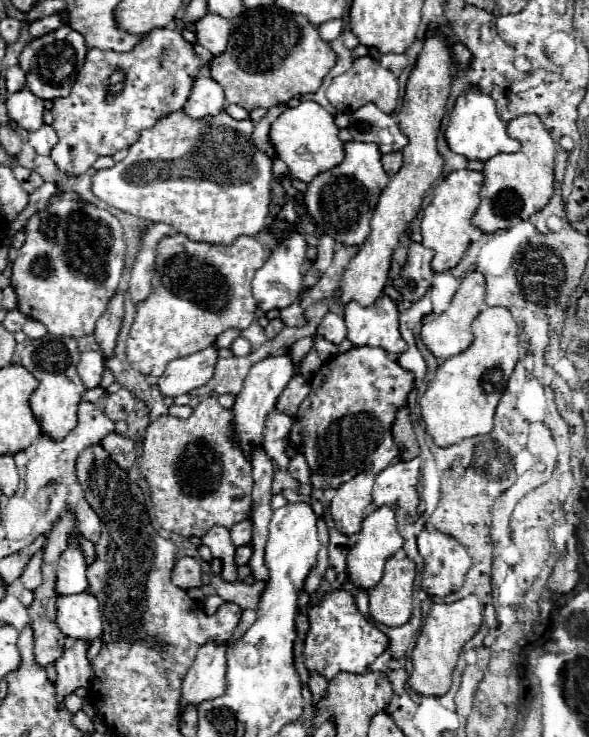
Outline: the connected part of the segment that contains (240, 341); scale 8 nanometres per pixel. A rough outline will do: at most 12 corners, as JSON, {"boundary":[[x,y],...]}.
{"boundary":[[239,336],[231,344],[233,356],[251,352],[249,340]]}

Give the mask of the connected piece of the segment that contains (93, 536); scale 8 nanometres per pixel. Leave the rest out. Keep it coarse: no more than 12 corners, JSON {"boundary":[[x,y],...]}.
{"boundary":[[85,498],[77,502],[77,532],[95,544],[101,520]]}

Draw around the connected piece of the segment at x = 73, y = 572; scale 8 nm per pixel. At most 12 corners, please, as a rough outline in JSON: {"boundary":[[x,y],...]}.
{"boundary":[[73,540],[57,566],[57,596],[89,588],[87,566]]}

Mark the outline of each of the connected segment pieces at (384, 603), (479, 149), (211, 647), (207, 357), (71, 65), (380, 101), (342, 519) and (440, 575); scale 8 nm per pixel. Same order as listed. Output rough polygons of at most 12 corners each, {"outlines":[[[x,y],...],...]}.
{"outlines":[[[391,556],[369,590],[369,614],[403,626],[413,612],[415,562]],[[469,86],[445,140],[467,160],[517,152],[495,100]],[[227,644],[199,648],[183,684],[181,706],[227,688]],[[209,346],[173,360],[159,378],[163,396],[207,384],[217,362]],[[61,26],[19,56],[27,88],[69,96],[85,60],[83,36]],[[371,56],[333,78],[327,100],[339,112],[375,104],[393,114],[397,76]],[[373,472],[335,490],[331,516],[339,532],[361,530],[371,504]],[[427,530],[417,544],[425,558],[423,590],[457,592],[471,556],[453,536]]]}

